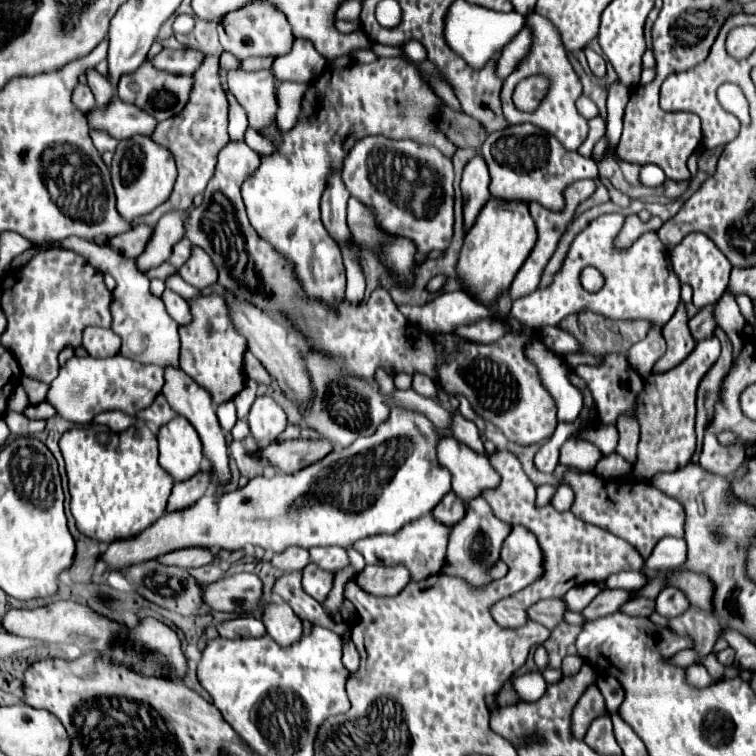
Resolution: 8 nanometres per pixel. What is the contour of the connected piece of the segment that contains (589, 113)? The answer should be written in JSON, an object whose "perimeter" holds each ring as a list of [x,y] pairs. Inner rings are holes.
{"perimeter":[[[580,96],[580,98],[578,98],[578,102],[576,102],[576,106],[578,106],[578,112],[582,112],[586,120],[590,120],[590,118],[598,116],[598,112],[600,112],[600,110],[598,110],[598,106],[596,106],[590,98],[586,98],[586,96]]]}

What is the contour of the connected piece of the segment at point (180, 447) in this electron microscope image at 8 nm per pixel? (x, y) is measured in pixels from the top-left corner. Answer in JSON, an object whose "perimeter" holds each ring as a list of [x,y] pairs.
{"perimeter":[[[176,416],[158,432],[160,466],[174,478],[174,482],[188,480],[200,472],[202,444],[188,420]]]}

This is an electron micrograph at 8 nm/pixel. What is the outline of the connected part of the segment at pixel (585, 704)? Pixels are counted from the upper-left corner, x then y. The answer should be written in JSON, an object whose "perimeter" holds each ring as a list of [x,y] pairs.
{"perimeter":[[[592,684],[588,688],[588,692],[578,700],[574,714],[572,714],[572,732],[576,738],[584,738],[588,726],[592,724],[594,718],[608,714],[604,698],[600,694],[600,690],[596,688],[596,684]]]}

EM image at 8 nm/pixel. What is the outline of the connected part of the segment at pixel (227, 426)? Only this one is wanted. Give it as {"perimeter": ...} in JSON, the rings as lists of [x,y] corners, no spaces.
{"perimeter":[[[225,402],[218,406],[218,410],[216,410],[216,414],[218,414],[218,420],[220,420],[220,424],[222,424],[222,428],[224,428],[224,432],[230,432],[232,430],[232,426],[236,424],[236,408],[234,408],[234,402]]]}

